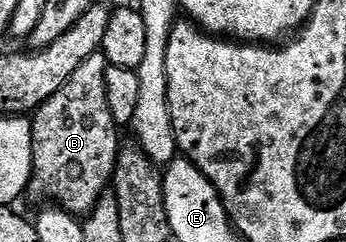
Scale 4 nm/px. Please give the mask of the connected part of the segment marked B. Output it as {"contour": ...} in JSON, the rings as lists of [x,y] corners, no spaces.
{"contour":[[[98,52],[83,59],[79,71],[35,110],[33,127],[32,192],[50,197],[54,206],[74,215],[87,215],[100,197],[110,188],[113,171],[117,168],[117,133],[119,126],[111,119],[107,107],[105,72],[109,62]]]}

